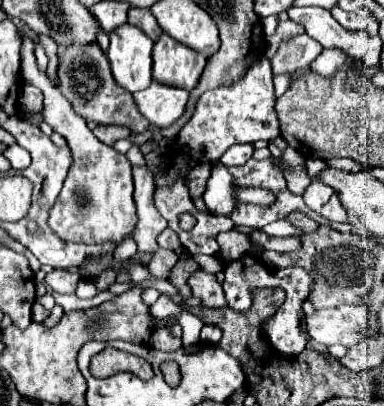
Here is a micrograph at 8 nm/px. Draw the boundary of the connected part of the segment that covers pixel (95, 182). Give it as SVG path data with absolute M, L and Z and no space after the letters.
M22 36L22 78L26 84L32 84L44 92L44 120L54 128L54 132L62 134L72 150L74 164L64 180L64 188L50 210L48 226L66 242L82 242L82 244L102 244L112 240L116 244L122 242L126 234L132 234L136 224L136 208L132 200L132 166L124 154L116 152L112 146L102 144L86 122L72 112L70 102L56 90L56 86L48 80L44 72L36 68L34 44L30 38Z

